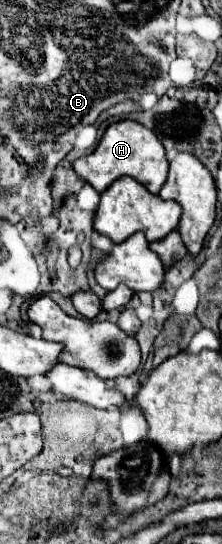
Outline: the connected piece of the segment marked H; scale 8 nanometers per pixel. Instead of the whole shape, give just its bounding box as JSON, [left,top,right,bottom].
[73,121,169,195]

